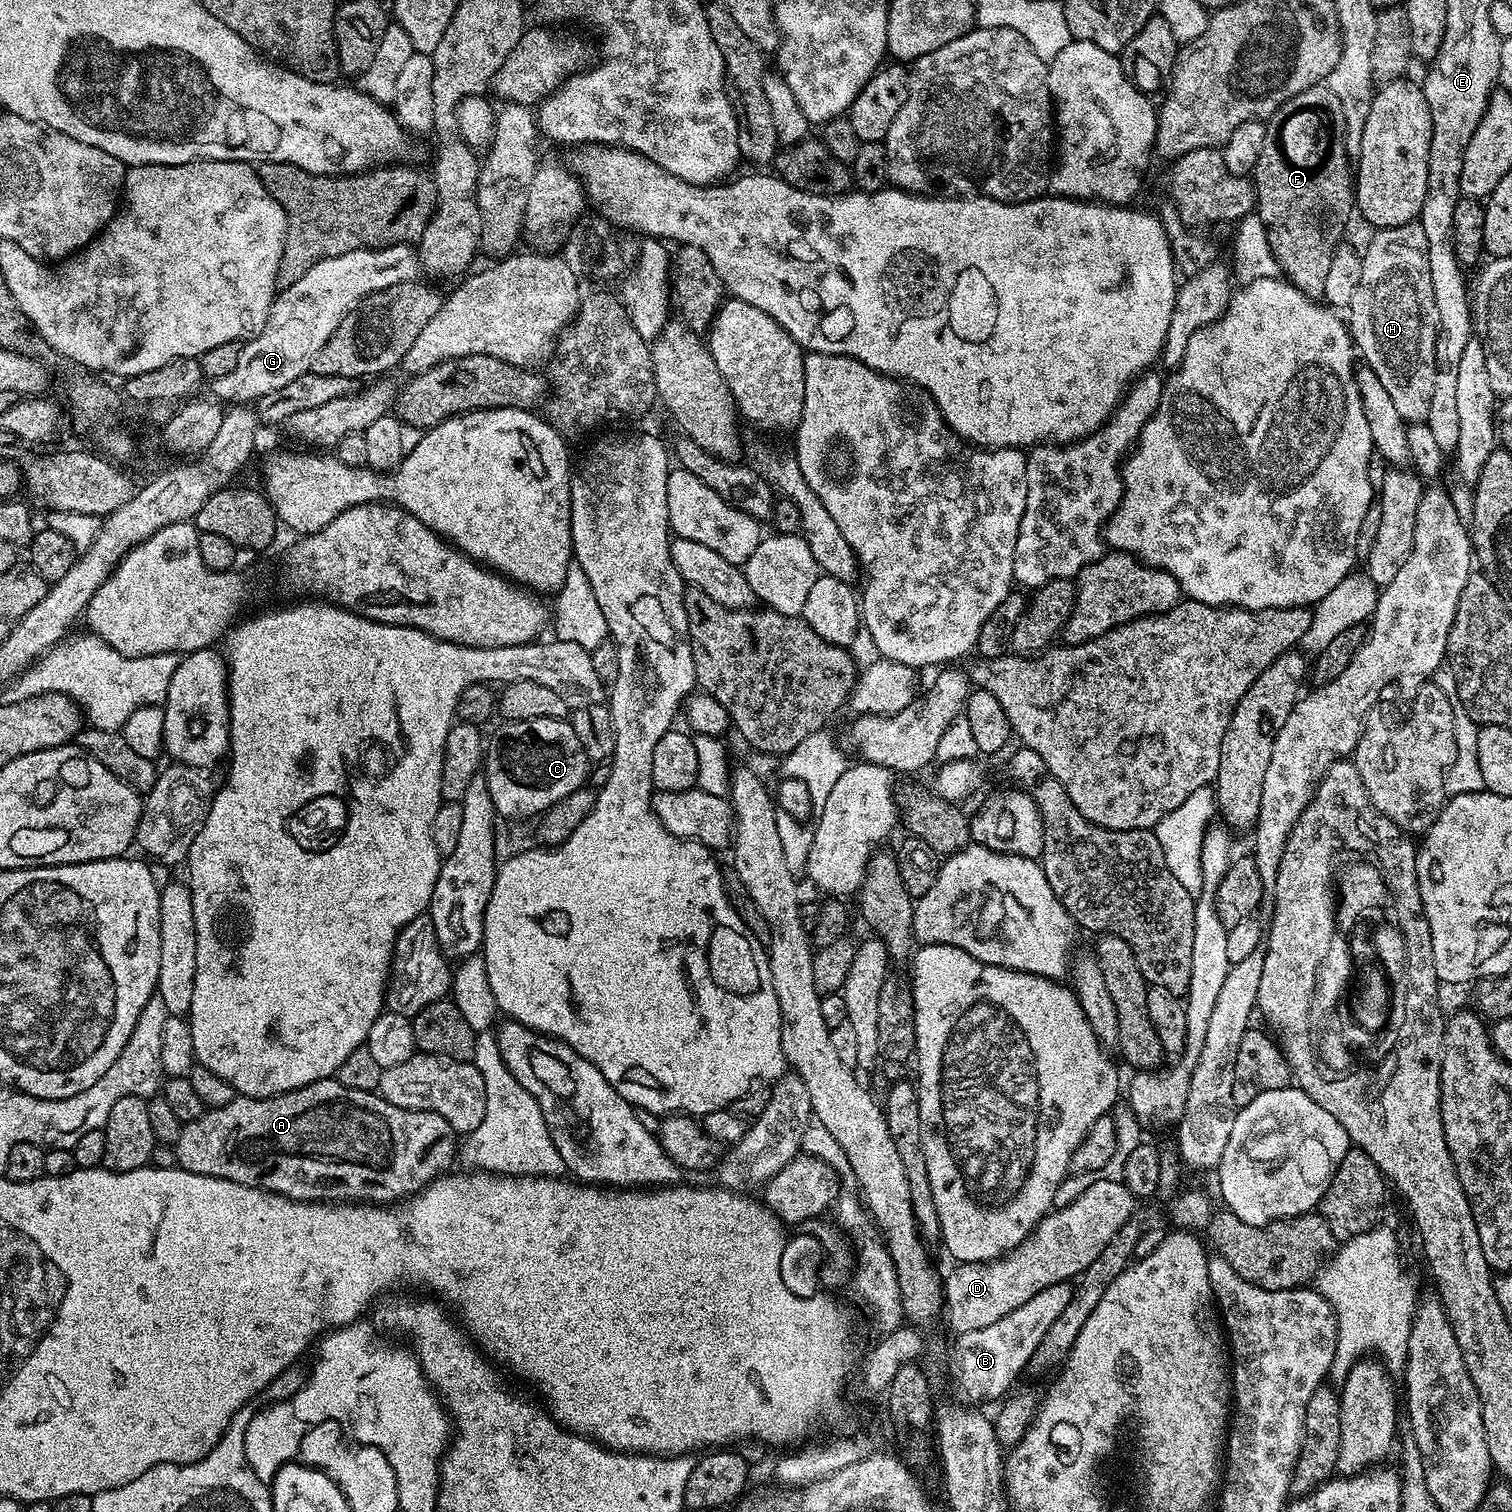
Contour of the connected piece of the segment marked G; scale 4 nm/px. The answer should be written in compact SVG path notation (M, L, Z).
M391 244L385 248L359 248L341 256L331 256L310 266L310 270L306 270L306 274L302 274L302 278L298 278L294 286L277 291L276 299L270 306L270 314L266 318L266 326L262 326L260 333L241 347L238 363L234 365L234 370L230 370L230 374L222 374L222 378L210 381L213 392L211 395L224 406L248 406L281 386L287 386L294 382L294 378L313 371L322 346L326 346L334 330L338 330L340 323L347 320L370 294L407 280L420 280L421 276L420 257L417 249L410 244Z

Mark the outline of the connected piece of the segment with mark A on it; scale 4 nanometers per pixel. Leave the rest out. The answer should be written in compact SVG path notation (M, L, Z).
M334 1078L319 1080L313 1084L307 1084L277 1096L267 1096L261 1100L257 1096L242 1096L238 1094L233 1100L226 1102L226 1106L209 1108L202 1114L202 1118L185 1124L182 1134L174 1147L178 1154L179 1167L185 1168L187 1172L193 1172L194 1174L202 1174L210 1178L222 1178L230 1182L245 1184L251 1188L261 1188L263 1192L273 1192L291 1200L363 1202L381 1206L391 1206L415 1196L427 1184L431 1184L439 1176L445 1175L453 1167L451 1164L455 1165L458 1160L458 1134L452 1129L450 1122L446 1122L446 1118L442 1118L442 1114L423 1112L422 1110L406 1110L402 1106L394 1106L390 1102L386 1102L376 1092L350 1090L350 1086L342 1086Z

